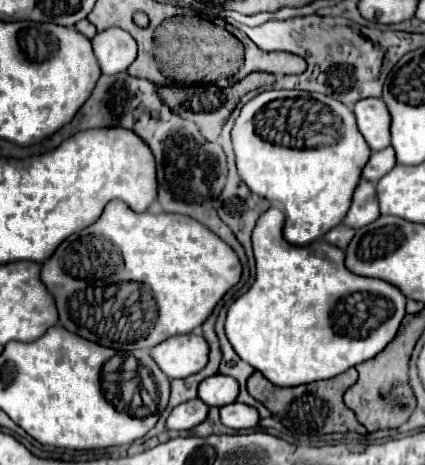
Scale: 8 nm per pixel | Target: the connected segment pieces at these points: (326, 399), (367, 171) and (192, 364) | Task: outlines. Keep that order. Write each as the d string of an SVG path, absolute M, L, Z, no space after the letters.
M350 368L344 374L340 374L336 378L330 378L330 380L304 384L304 386L294 386L294 388L278 388L274 384L270 384L264 376L260 376L260 372L254 372L248 378L248 392L254 400L262 402L274 416L278 416L280 422L292 432L322 436L322 434L352 430L352 432L358 432L358 434L366 434L366 428L360 426L354 412L348 410L342 402L344 392L356 382L356 378L358 378L356 368Z
M386 148L380 152L372 152L368 164L362 170L362 178L368 182L378 182L378 178L382 178L386 172L390 172L396 166L396 158L394 158L394 150Z
M198 332L172 336L150 350L158 368L170 378L188 378L208 362L208 344Z

